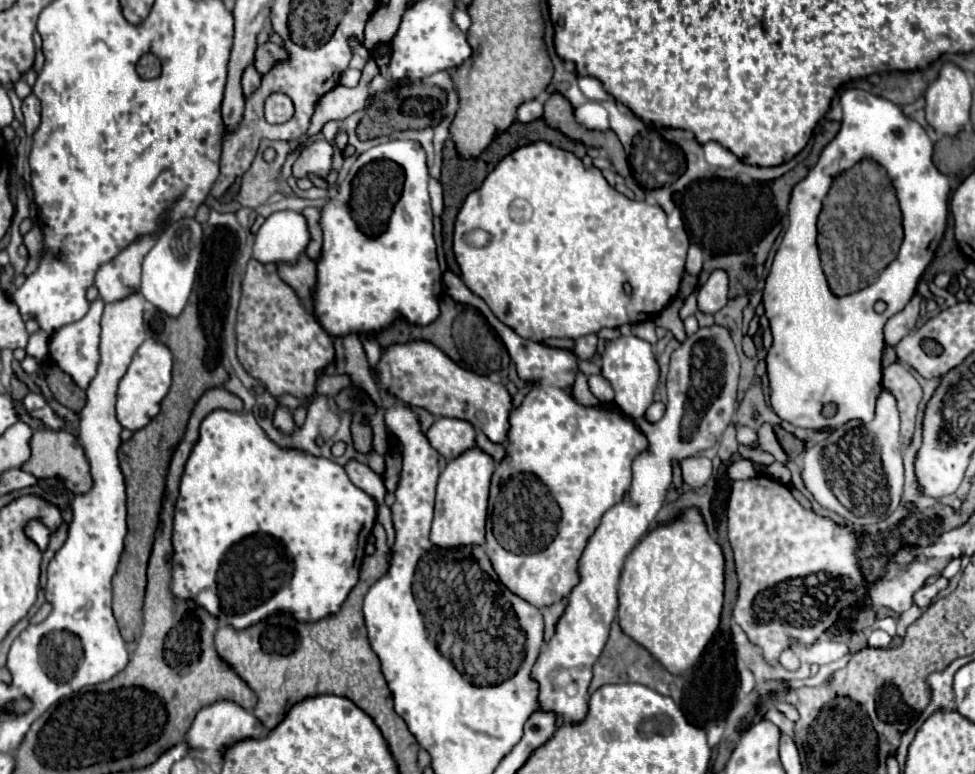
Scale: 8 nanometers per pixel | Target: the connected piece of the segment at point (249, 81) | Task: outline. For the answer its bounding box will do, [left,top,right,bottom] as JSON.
[242,66,262,96]

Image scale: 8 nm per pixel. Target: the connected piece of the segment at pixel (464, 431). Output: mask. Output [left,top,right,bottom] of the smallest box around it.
[426,418,476,460]

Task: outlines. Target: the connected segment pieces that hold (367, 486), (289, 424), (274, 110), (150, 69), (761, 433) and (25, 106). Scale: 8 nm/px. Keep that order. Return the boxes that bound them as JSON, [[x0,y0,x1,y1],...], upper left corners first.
[[346,460,386,504],[274,412,294,434],[264,94,294,124],[136,54,160,78],[758,424,788,464],[22,94,40,136]]

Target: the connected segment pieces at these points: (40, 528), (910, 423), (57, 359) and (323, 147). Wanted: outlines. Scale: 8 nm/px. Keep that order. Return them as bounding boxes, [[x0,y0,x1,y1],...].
[[26,520,50,552],[882,362,922,442],[48,298,104,390],[292,140,334,178]]

